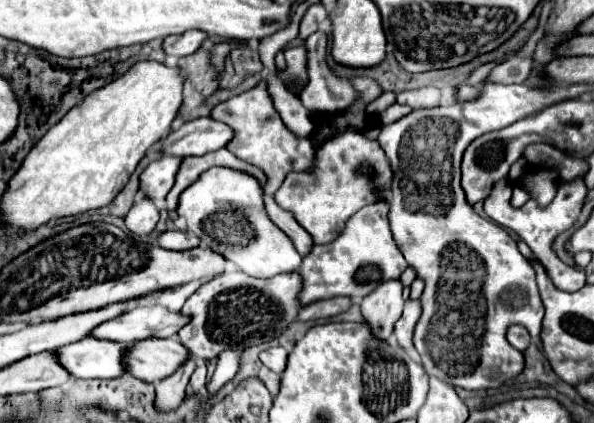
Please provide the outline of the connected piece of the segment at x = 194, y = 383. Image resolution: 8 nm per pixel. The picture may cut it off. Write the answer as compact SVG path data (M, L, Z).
M199 359L199 361L197 361L197 369L195 369L195 373L191 375L191 381L189 381L189 385L187 385L187 397L191 397L191 395L199 393L199 391L205 387L205 381L207 381L205 377L207 377L205 361L203 361L203 359Z

